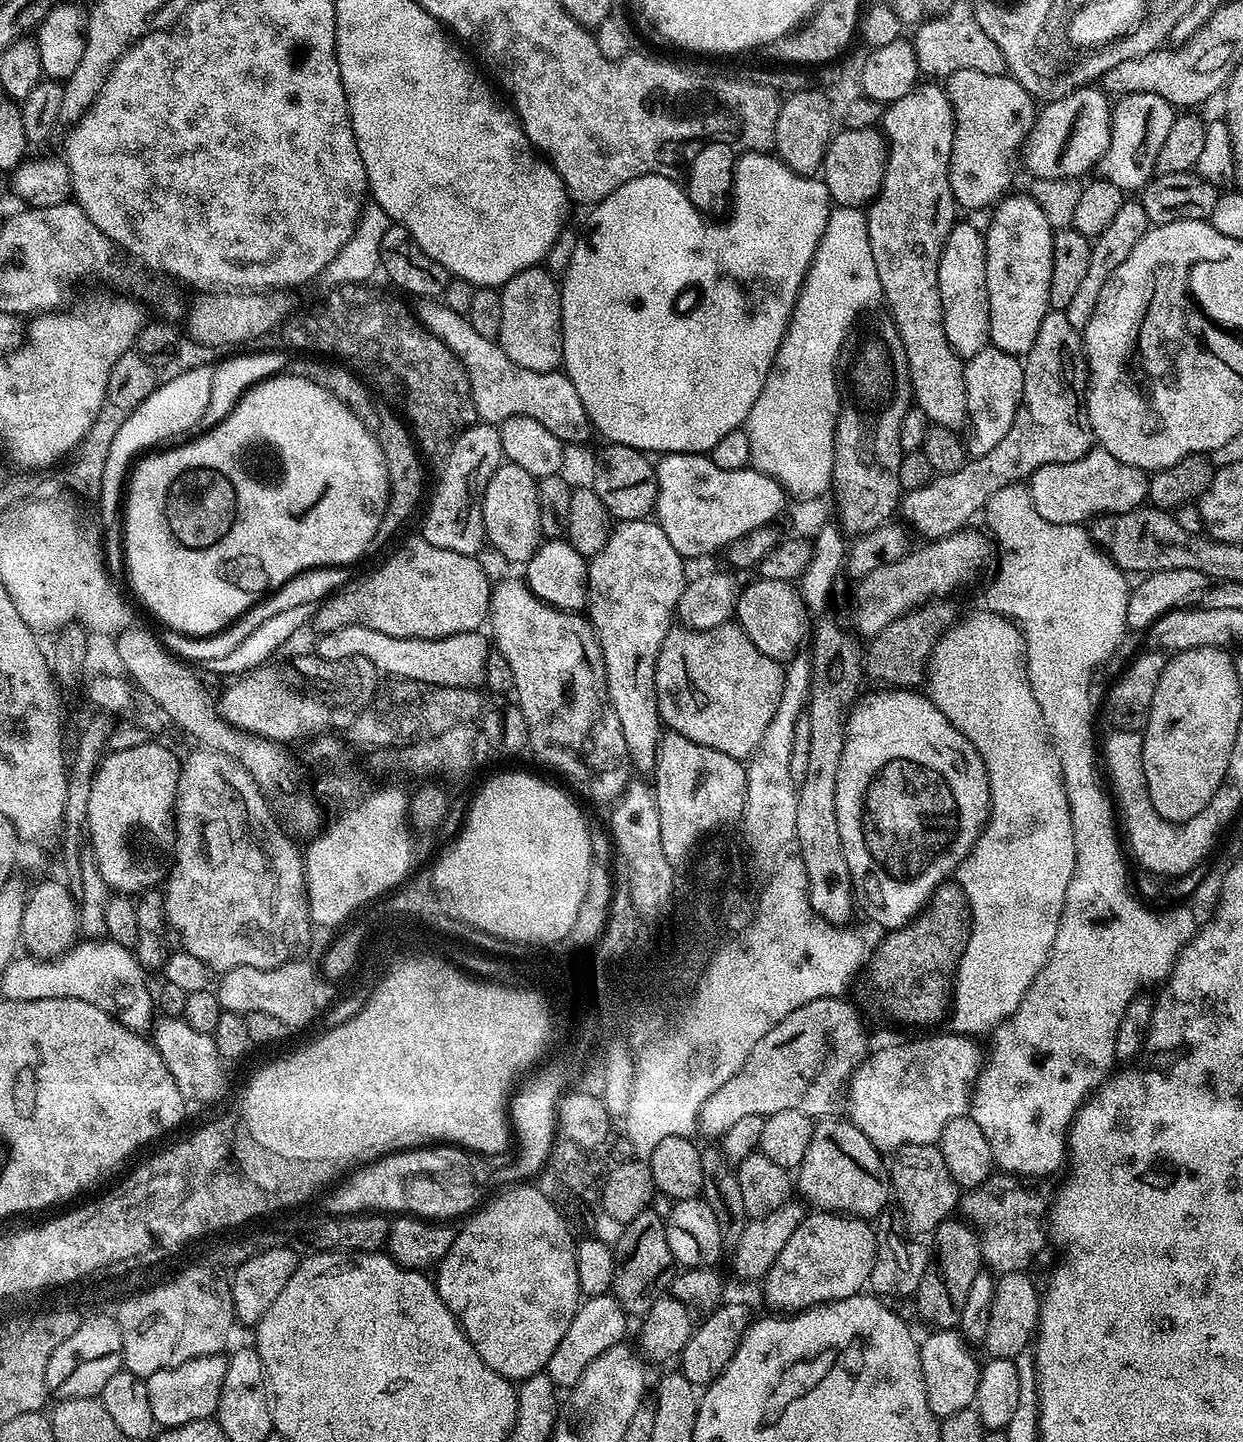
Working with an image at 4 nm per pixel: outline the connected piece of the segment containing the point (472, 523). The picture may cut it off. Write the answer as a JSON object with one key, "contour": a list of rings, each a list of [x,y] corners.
{"contour":[[[477,422],[465,432],[460,433],[447,449],[448,461],[440,472],[440,481],[436,484],[436,493],[428,504],[428,513],[424,516],[424,532],[422,539],[434,546],[442,546],[442,550],[454,550],[458,554],[475,556],[485,547],[484,519],[482,518],[482,498],[490,478],[495,474],[504,460],[504,451],[500,441],[500,429],[495,424]]]}

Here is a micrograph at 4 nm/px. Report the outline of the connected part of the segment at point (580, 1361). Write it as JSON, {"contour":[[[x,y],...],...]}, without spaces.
{"contour":[[[611,1294],[603,1296],[589,1296],[581,1303],[580,1309],[574,1314],[574,1322],[570,1322],[570,1330],[558,1342],[558,1350],[550,1354],[547,1373],[556,1384],[557,1389],[571,1390],[582,1378],[586,1366],[594,1362],[606,1350],[610,1350],[625,1339],[624,1331],[628,1328],[629,1313],[625,1312],[622,1305]]]}

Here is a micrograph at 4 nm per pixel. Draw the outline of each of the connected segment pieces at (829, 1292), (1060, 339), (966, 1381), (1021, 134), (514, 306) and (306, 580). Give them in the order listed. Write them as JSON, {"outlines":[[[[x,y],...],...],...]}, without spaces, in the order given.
{"outlines":[[[[813,1211],[790,1234],[790,1242],[782,1246],[782,1254],[770,1266],[768,1275],[763,1277],[764,1292],[776,1310],[803,1310],[818,1304],[831,1304],[834,1300],[845,1300],[863,1293],[872,1278],[872,1267],[876,1257],[876,1234],[867,1219],[850,1216],[843,1212]]],[[[1048,311],[1046,318],[1042,318],[1042,326],[1038,326],[1038,338],[1034,338],[1034,346],[1030,346],[1022,363],[1024,398],[1010,430],[1006,430],[1006,438],[1002,438],[1002,442],[998,442],[994,450],[969,459],[957,472],[937,475],[926,486],[922,486],[922,490],[904,492],[901,495],[898,505],[898,516],[901,516],[899,519],[913,533],[916,531],[921,536],[921,541],[945,540],[946,537],[961,531],[965,527],[964,523],[975,512],[977,515],[998,490],[1027,481],[1032,473],[1042,466],[1074,462],[1094,447],[1092,424],[1088,420],[1086,407],[1086,360],[1082,355],[1081,329],[1070,326],[1070,318],[1066,318],[1064,312]]],[[[932,1330],[925,1340],[919,1341],[922,1378],[926,1386],[926,1402],[938,1418],[958,1414],[958,1410],[973,1407],[980,1381],[981,1361],[976,1361],[973,1349],[956,1330]]],[[[956,70],[946,78],[946,91],[956,113],[948,181],[961,209],[988,208],[1013,191],[1016,155],[1021,155],[1038,115],[1032,95],[1011,74]]],[[[544,266],[527,268],[507,280],[499,289],[499,294],[502,302],[502,326],[498,343],[506,358],[526,370],[557,371],[564,358],[560,284],[557,277]]],[[[329,566],[326,568],[302,570],[300,576],[292,576],[282,584],[282,592],[280,594],[261,594],[258,598],[247,600],[244,603],[244,608],[239,608],[239,611],[235,611],[236,618],[240,620],[240,624],[236,628],[232,628],[230,632],[226,632],[224,636],[218,636],[218,638],[208,640],[208,642],[202,642],[202,640],[180,640],[178,646],[189,656],[189,658],[187,657],[189,661],[197,660],[197,662],[203,662],[208,658],[221,658],[223,655],[230,654],[248,634],[253,633],[262,622],[273,617],[274,614],[279,614],[282,610],[293,609],[294,606],[299,606],[302,603],[319,605],[321,601],[332,595],[332,584],[336,584],[336,580],[340,580],[340,576],[350,576],[349,569],[344,566]]]]}

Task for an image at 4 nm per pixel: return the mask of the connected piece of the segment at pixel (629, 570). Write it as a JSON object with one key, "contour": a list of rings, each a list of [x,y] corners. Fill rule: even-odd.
{"contour":[[[651,519],[621,520],[608,533],[606,546],[587,561],[588,599],[586,616],[604,659],[604,677],[608,683],[608,697],[618,714],[618,726],[626,738],[628,758],[633,765],[651,769],[656,760],[656,746],[662,735],[662,721],[656,701],[656,663],[662,642],[674,624],[676,603],[686,583],[685,557],[670,546],[670,538]]]}

